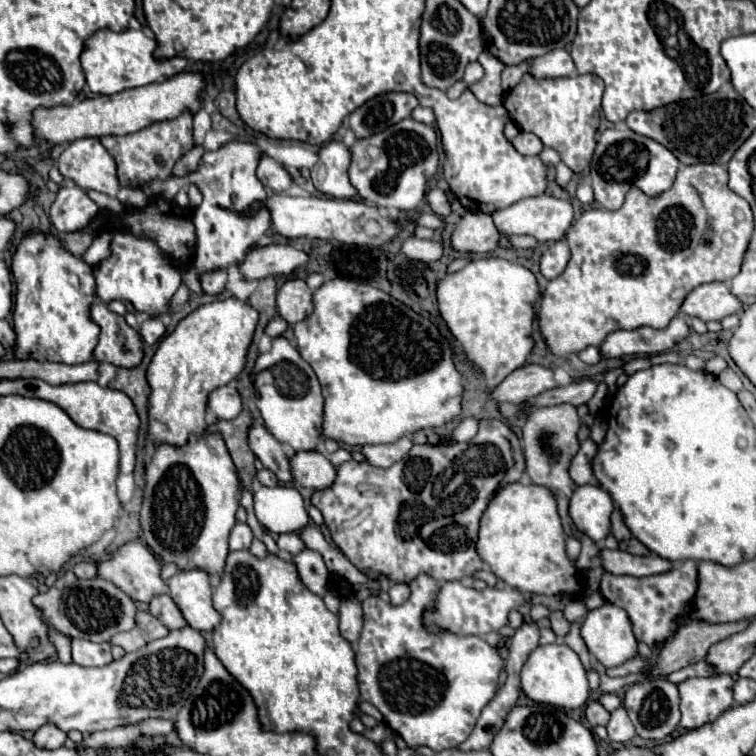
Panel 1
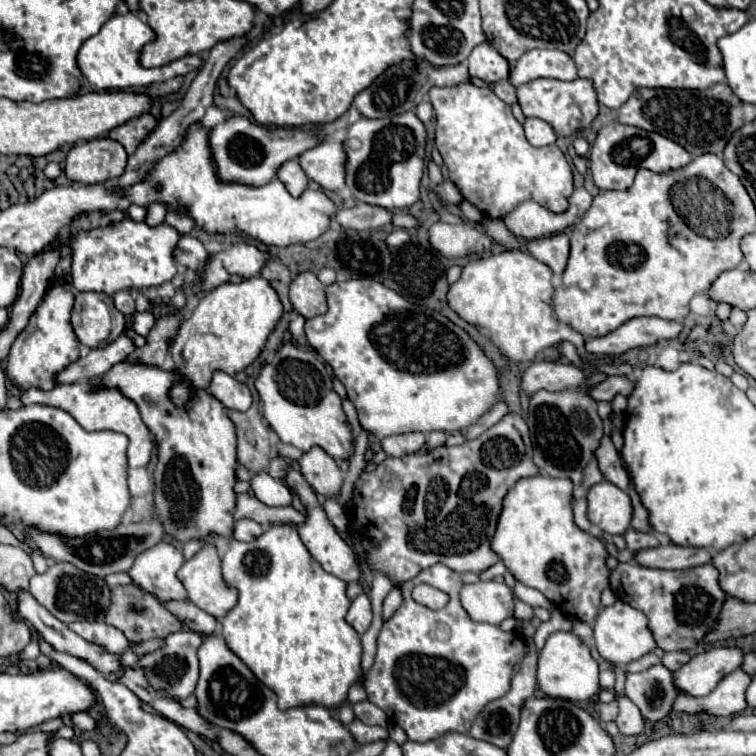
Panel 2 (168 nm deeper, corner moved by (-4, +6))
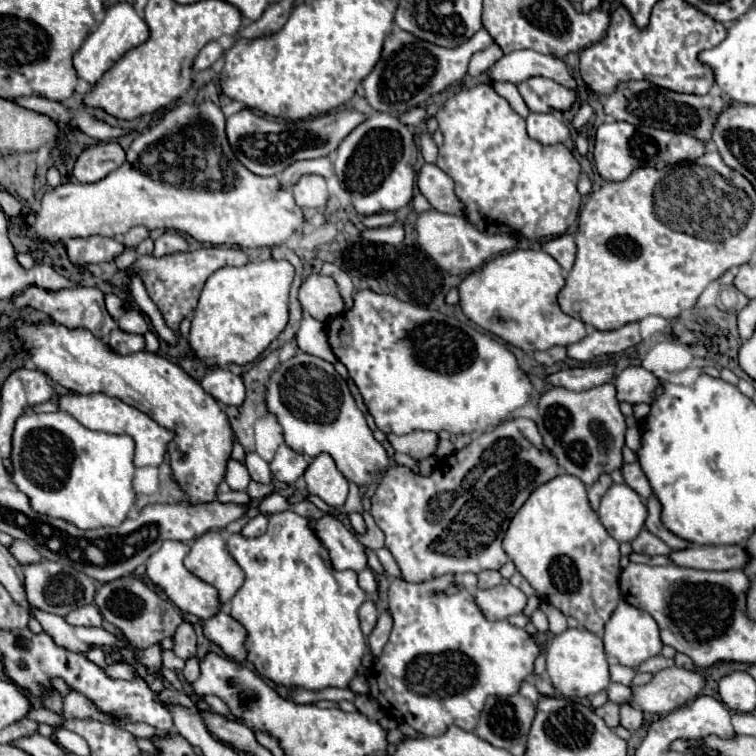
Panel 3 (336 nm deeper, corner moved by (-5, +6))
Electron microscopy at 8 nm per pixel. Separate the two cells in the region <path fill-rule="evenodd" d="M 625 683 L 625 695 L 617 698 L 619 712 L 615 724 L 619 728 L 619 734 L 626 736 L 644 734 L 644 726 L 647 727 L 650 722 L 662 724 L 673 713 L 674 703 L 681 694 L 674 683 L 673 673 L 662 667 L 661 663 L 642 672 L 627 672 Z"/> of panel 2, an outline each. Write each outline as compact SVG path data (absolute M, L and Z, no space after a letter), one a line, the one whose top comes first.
M655 664L647 670L626 673L625 696L630 698L646 724L662 724L673 713L674 703L679 694L673 673L662 664Z
M625 695L617 698L619 705L618 716L615 719L615 724L619 728L619 734L626 736L638 736L644 734L644 726L647 727L642 713L639 712L638 706Z

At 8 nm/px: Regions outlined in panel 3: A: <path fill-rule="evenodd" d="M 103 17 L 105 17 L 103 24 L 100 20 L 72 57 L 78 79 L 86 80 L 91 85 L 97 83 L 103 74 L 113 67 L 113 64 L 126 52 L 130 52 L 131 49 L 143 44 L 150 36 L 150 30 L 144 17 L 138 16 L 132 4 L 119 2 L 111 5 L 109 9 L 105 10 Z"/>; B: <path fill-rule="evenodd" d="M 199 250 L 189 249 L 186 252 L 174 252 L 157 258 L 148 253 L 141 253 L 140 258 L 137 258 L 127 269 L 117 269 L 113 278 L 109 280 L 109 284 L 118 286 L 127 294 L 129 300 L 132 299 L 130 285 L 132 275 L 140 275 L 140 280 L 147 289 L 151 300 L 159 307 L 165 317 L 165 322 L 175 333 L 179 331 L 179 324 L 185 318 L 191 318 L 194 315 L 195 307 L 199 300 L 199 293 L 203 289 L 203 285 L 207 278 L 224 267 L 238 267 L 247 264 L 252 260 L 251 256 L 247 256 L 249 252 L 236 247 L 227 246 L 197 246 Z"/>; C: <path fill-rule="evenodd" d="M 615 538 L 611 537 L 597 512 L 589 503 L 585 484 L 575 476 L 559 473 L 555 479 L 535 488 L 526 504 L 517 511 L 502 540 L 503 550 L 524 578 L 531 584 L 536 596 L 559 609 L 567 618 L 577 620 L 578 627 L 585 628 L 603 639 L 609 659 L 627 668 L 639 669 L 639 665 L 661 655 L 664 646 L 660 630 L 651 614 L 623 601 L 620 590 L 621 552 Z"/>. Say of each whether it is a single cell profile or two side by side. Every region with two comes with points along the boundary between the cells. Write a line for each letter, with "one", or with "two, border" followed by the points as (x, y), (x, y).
A: one
B: one
C: two, border (622, 601), (604, 623), (601, 636)

